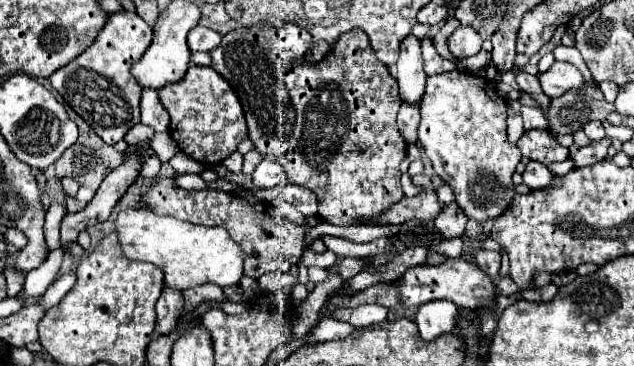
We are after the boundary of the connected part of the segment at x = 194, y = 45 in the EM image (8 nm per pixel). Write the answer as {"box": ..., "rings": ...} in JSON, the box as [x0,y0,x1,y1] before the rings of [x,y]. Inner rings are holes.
{"box":[187,26,221,52],"rings":[[[195,26],[187,36],[187,46],[191,52],[209,52],[215,46],[219,46],[219,42],[221,42],[221,34],[205,26]]]}

